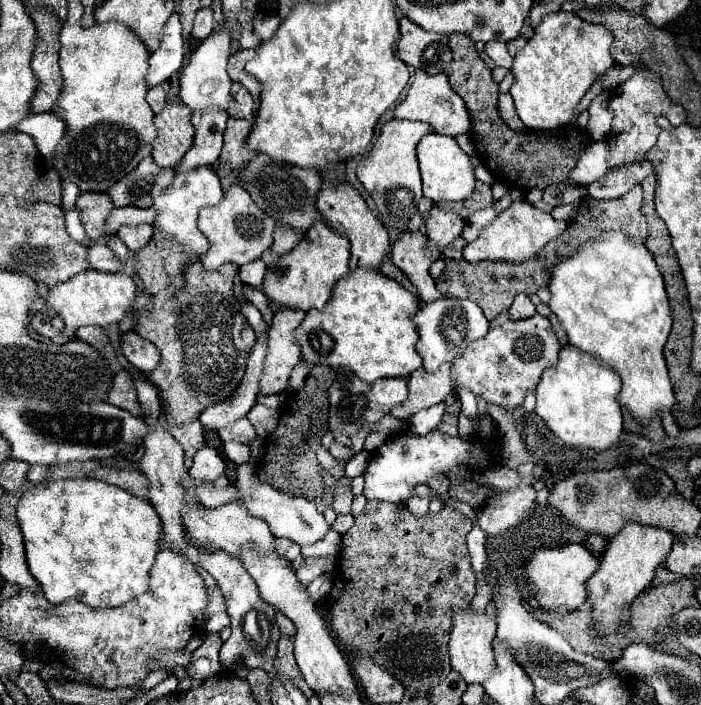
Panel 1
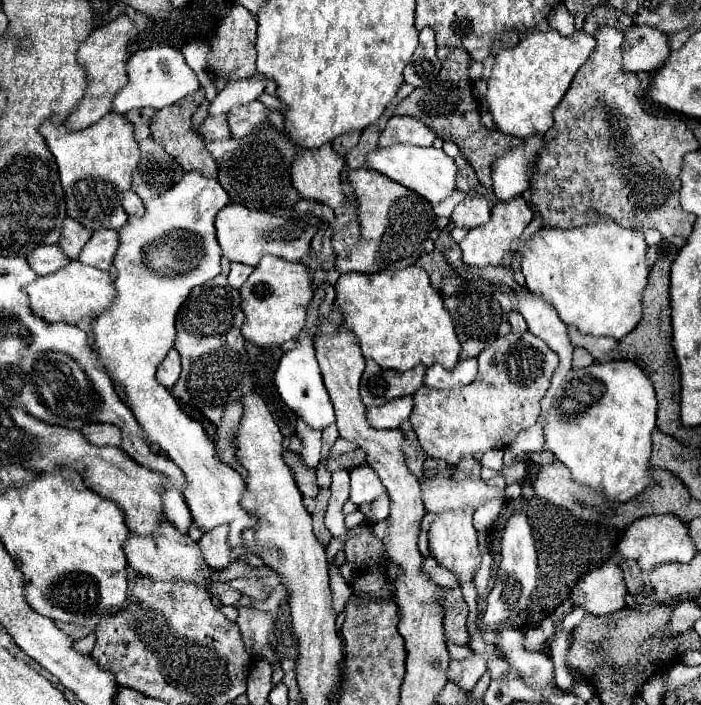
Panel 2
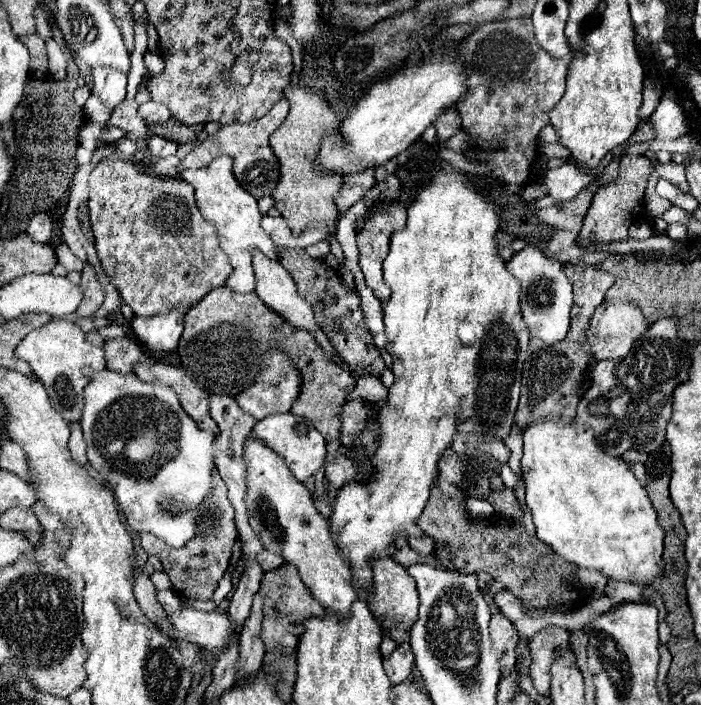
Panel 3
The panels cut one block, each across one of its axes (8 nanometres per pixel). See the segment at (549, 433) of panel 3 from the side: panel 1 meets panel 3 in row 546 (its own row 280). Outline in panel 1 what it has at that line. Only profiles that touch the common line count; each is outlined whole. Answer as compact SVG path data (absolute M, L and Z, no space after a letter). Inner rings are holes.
M604 232L598 238L586 242L574 256L560 260L552 270L548 288L552 292L548 306L560 318L570 344L582 352L588 352L598 362L604 362L604 366L620 374L622 390L618 400L624 412L630 412L642 422L658 418L664 408L670 410L674 406L674 388L662 354L672 328L672 316L662 274L654 262L654 256L644 244L632 242L622 232Z

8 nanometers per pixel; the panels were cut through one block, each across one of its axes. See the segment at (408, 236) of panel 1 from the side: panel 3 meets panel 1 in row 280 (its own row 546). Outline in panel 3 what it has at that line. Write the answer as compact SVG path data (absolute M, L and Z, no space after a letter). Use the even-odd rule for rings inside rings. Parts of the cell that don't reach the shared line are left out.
M410 536L408 538L408 544L416 550L416 552L420 552L422 556L430 556L432 552L434 552L434 540L430 538L430 536L418 536L418 538L414 538L414 536Z

